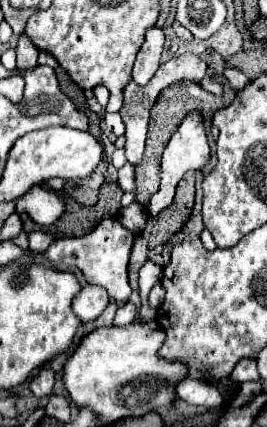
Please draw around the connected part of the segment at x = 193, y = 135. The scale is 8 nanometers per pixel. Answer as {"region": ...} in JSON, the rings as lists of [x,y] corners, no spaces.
{"region":[[[190,111],[184,121],[180,123],[180,127],[176,129],[176,133],[172,135],[172,139],[168,141],[164,155],[162,155],[162,181],[160,181],[160,189],[150,197],[150,205],[148,205],[148,213],[152,217],[156,217],[160,211],[168,209],[172,199],[174,199],[174,191],[178,181],[184,177],[186,171],[190,169],[202,169],[210,159],[210,147],[208,147],[208,137],[206,137],[206,129],[202,123],[202,115],[198,111]]]}

